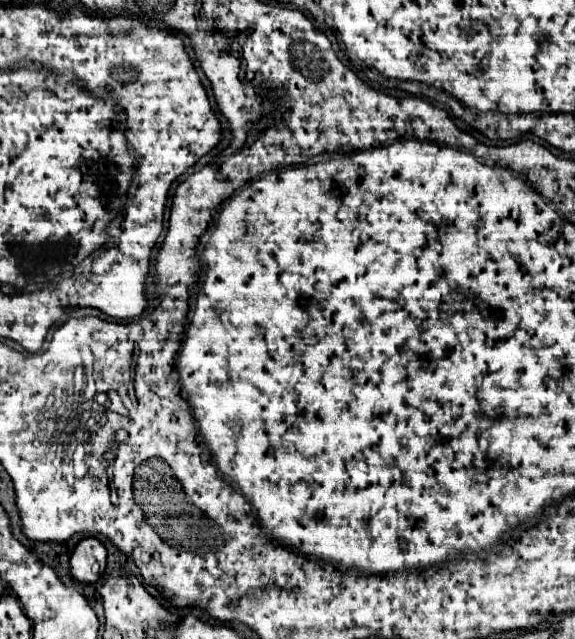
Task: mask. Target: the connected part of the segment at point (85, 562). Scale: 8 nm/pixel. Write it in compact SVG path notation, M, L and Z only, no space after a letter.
M85 538L77 544L71 556L71 578L77 582L97 582L107 564L107 552L97 538Z

